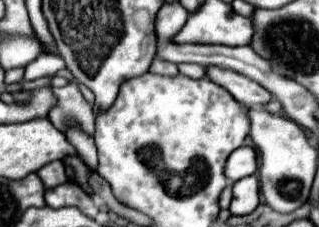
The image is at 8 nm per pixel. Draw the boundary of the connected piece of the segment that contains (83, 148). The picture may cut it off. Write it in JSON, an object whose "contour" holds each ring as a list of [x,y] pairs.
{"contour":[[[69,123],[69,127],[65,127],[65,137],[69,139],[69,143],[77,149],[77,155],[81,157],[81,161],[89,167],[89,171],[97,173],[97,151],[95,151],[95,143],[93,137],[85,135],[81,131],[81,127],[73,127],[73,123]]]}

